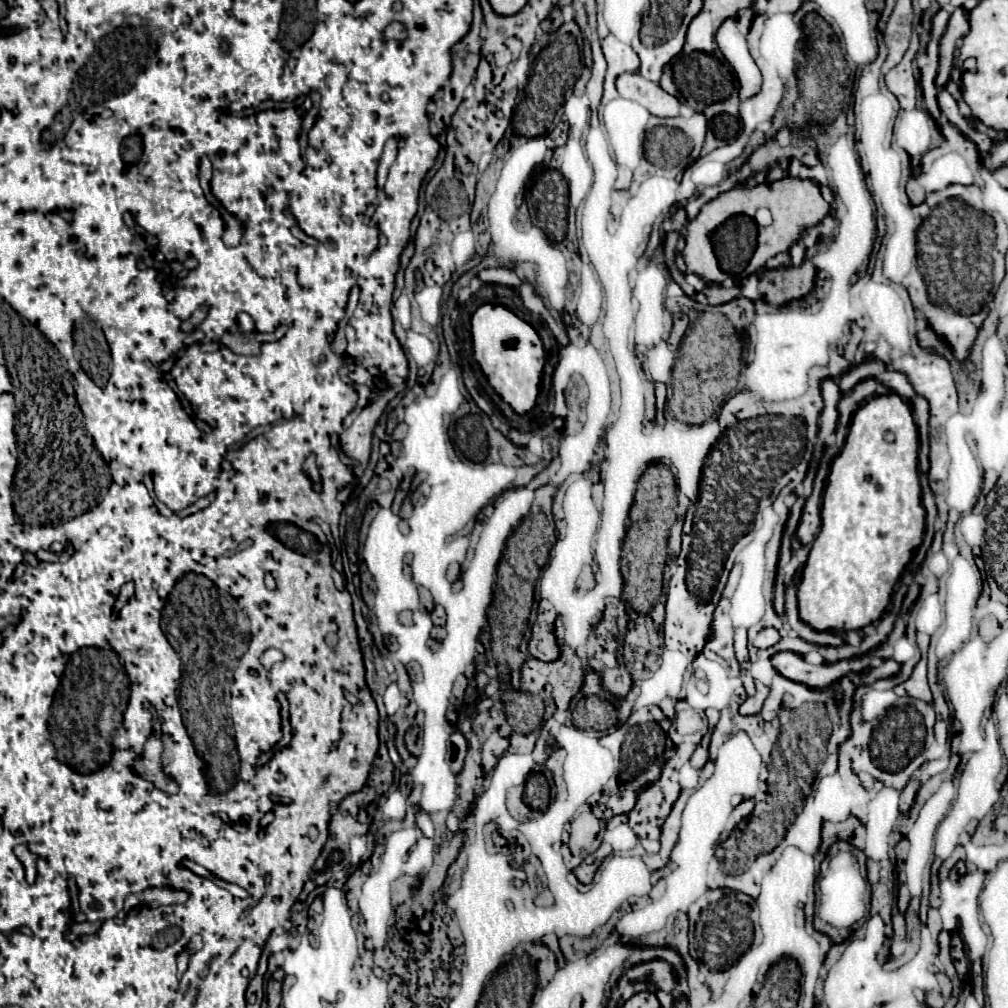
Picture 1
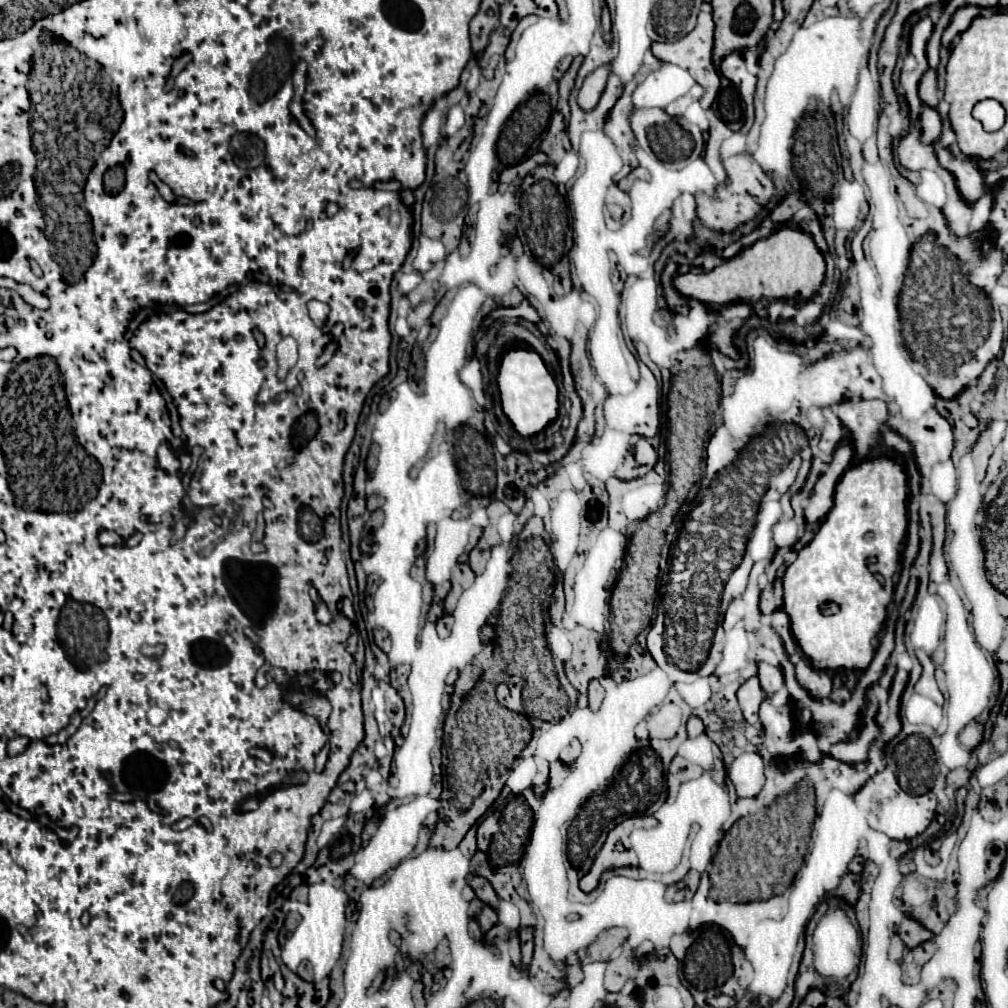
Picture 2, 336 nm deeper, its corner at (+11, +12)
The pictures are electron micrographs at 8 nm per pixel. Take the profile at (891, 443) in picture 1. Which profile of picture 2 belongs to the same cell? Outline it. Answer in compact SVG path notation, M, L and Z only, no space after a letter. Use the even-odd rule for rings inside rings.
M877 455L873 459L865 459L861 461L859 465L855 467L849 467L841 481L837 483L837 489L835 489L835 505L833 509L827 513L827 517L823 519L821 523L821 529L817 531L817 535L813 537L813 541L803 547L797 555L797 559L787 567L785 575L783 575L783 611L789 615L789 621L791 621L791 633L793 637L797 639L801 651L805 653L805 657L811 661L811 667L817 669L817 671L831 671L831 673L843 673L843 671L865 671L875 655L875 639L881 631L881 625L885 621L885 615L887 615L887 605L891 601L891 595L893 595L893 575L897 573L897 565L899 565L899 551L901 551L901 545L903 545L903 539L905 539L905 533L907 533L907 477L905 477L905 471L903 471L903 465L893 459L893 457L887 457L887 455ZM827 601L833 601L839 605L839 611L833 613L833 615L823 615L821 613L821 605L827 603Z

